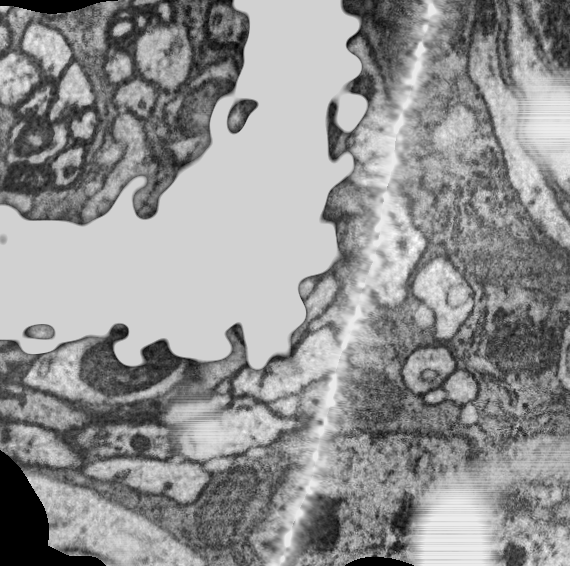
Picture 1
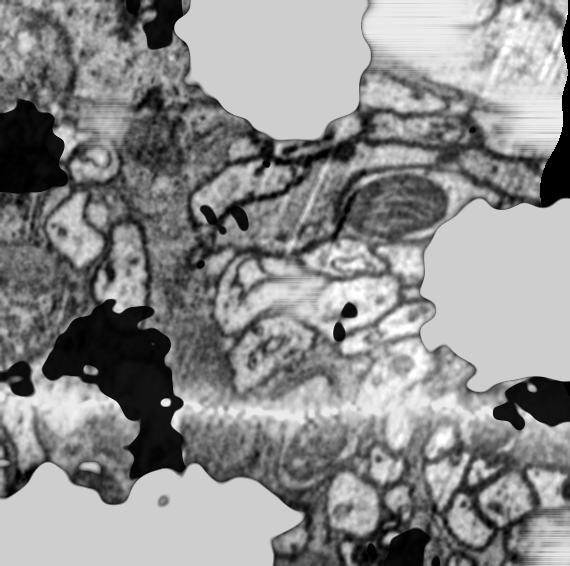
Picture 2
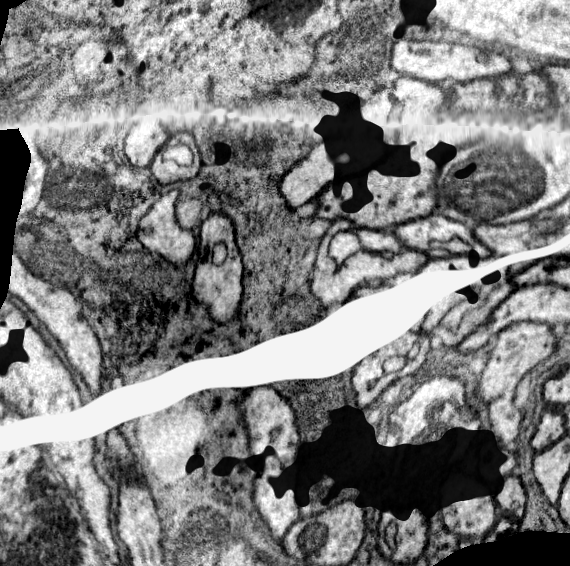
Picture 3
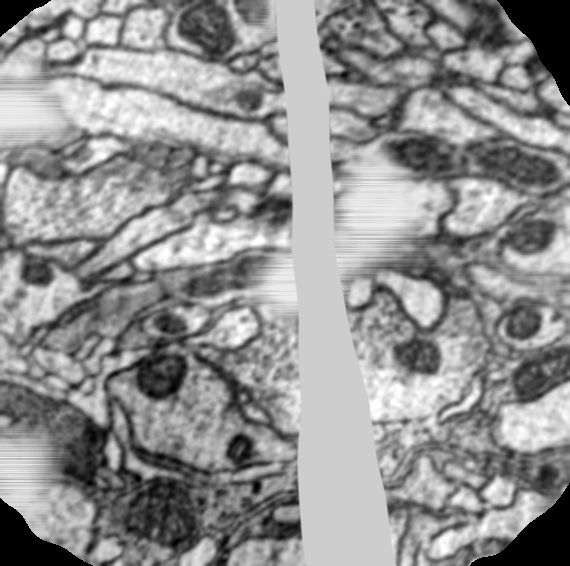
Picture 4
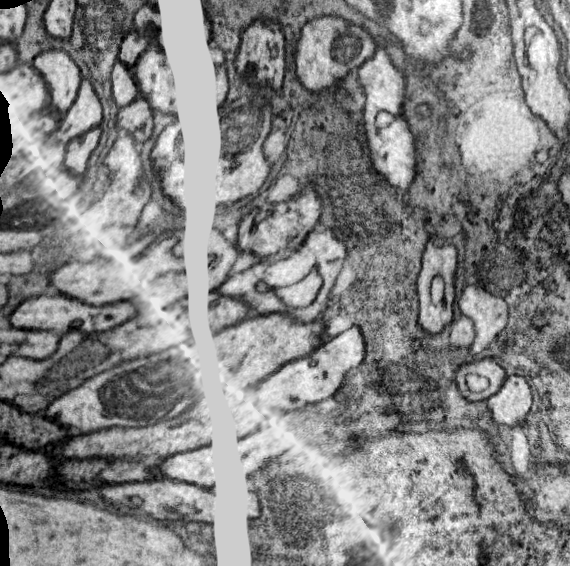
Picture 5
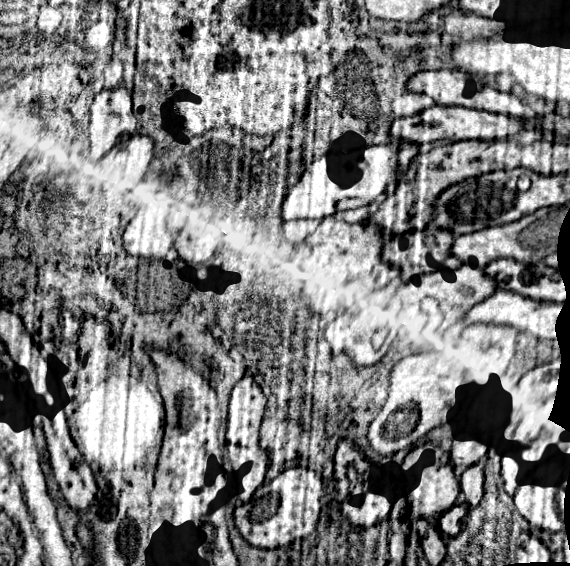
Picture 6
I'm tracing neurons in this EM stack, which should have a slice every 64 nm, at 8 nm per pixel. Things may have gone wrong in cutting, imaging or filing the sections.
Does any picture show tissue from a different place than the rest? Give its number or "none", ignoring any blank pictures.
4

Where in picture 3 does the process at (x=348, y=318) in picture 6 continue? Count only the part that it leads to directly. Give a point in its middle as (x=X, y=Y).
(x=369, y=382)

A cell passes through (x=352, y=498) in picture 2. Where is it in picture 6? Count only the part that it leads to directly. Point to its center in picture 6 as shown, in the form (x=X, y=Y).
(x=432, y=488)

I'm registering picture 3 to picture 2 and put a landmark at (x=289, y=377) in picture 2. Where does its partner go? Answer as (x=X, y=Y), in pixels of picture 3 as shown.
(x=406, y=393)

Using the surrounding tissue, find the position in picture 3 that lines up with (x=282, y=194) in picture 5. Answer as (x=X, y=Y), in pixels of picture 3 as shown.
(x=392, y=384)

